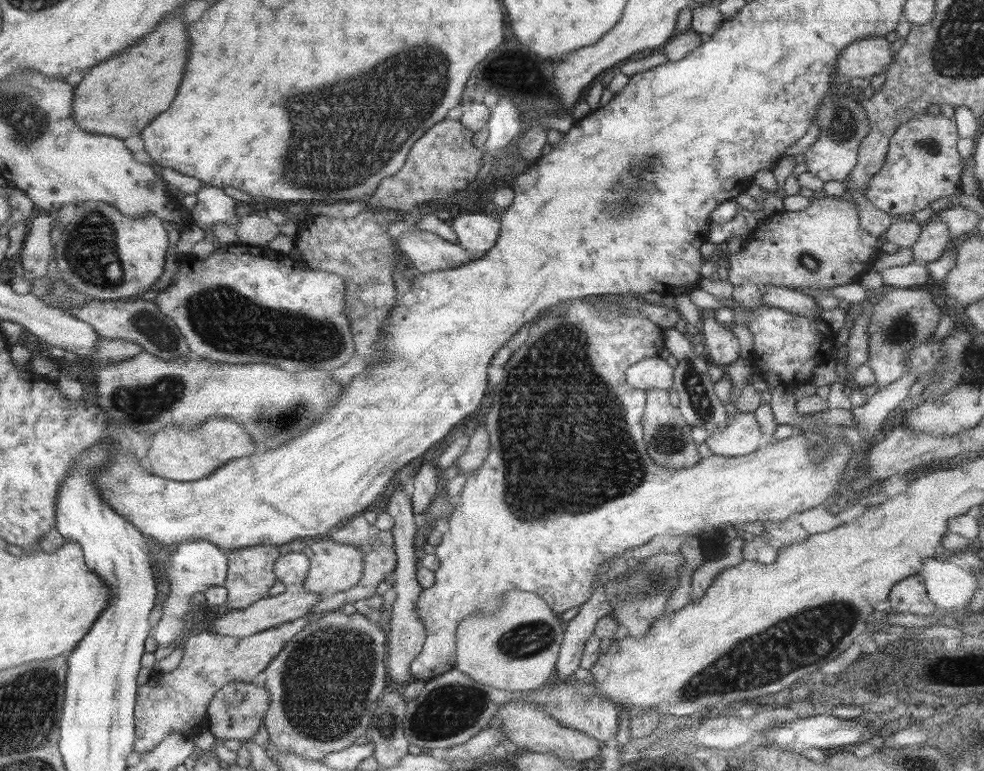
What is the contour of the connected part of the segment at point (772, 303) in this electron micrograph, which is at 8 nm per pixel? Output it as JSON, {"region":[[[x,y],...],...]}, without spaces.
{"region":[[[767,286],[762,293],[762,302],[769,307],[782,308],[795,315],[819,318],[820,306],[807,291],[788,289],[786,287]]]}

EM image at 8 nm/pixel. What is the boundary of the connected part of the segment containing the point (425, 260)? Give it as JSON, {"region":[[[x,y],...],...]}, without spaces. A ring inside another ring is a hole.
{"region":[[[418,227],[402,234],[402,238],[395,241],[395,246],[408,256],[408,260],[412,260],[415,273],[459,268],[471,260],[462,246],[451,244]]]}

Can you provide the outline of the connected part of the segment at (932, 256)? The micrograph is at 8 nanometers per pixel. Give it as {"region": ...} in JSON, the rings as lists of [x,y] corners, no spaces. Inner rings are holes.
{"region":[[[931,219],[922,224],[920,235],[911,250],[915,260],[926,264],[935,262],[942,255],[949,253],[951,245],[952,238],[946,224]]]}

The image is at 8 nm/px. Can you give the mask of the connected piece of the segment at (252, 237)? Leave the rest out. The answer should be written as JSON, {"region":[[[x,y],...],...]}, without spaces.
{"region":[[[254,214],[240,217],[235,230],[239,244],[262,248],[268,248],[270,242],[280,234],[277,224],[267,217]]]}

